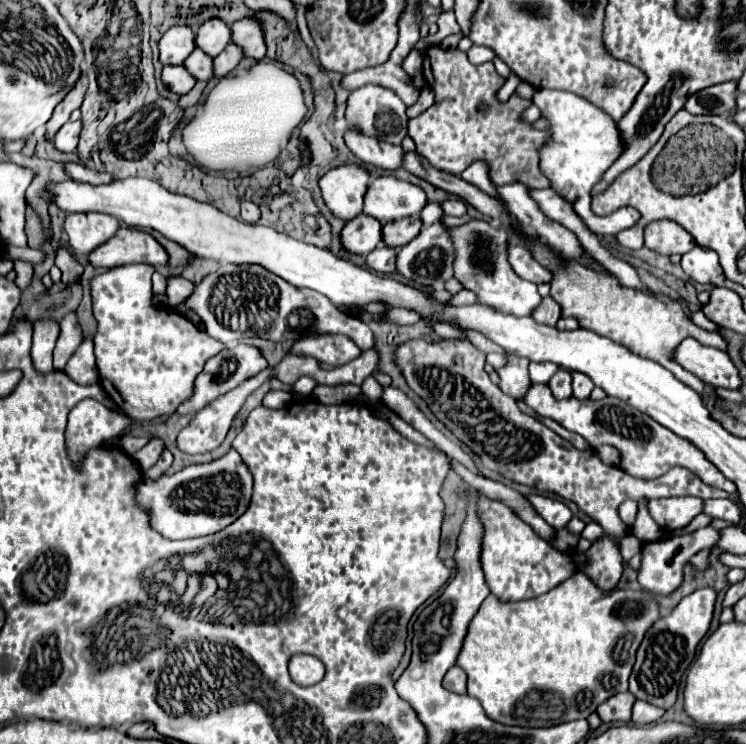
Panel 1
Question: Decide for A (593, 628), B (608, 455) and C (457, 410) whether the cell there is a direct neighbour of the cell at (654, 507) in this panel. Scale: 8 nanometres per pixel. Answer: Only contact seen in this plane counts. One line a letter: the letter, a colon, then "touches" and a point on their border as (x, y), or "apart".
A: apart
B: apart
C: touches (675, 496)

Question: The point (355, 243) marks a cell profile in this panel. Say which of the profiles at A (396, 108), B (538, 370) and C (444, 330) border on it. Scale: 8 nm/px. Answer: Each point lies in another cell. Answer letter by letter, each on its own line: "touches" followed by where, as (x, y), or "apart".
A: apart
B: apart
C: apart

